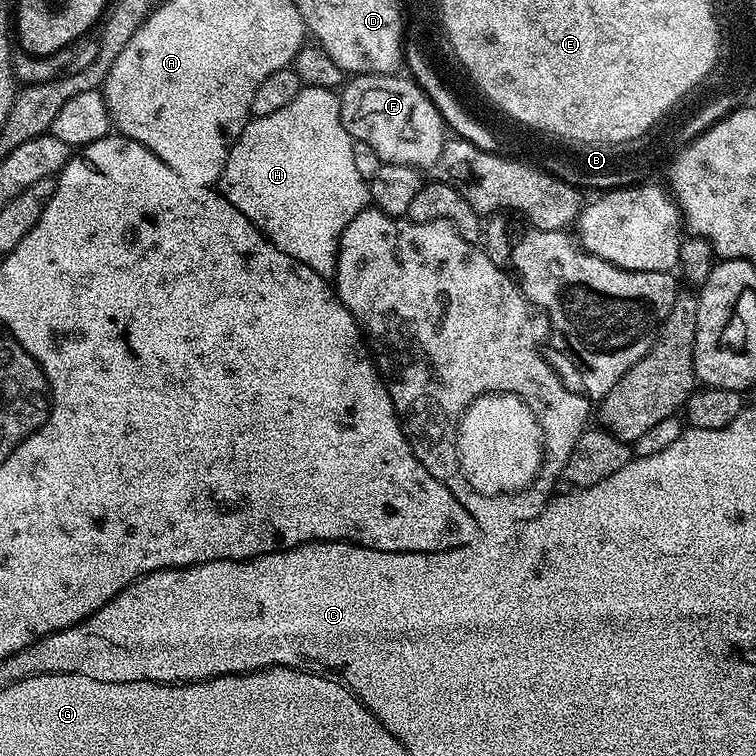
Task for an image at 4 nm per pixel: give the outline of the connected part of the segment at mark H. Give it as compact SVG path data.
M301 87L300 92L294 98L294 102L289 102L287 106L282 106L282 110L274 110L274 114L266 114L249 119L248 125L242 130L242 134L234 142L230 154L226 158L226 166L222 170L218 181L218 188L222 195L233 204L257 230L264 235L278 250L290 254L298 262L310 266L319 276L325 278L335 277L336 274L336 251L340 249L340 235L350 226L352 219L370 204L370 184L358 174L358 169L354 167L354 150L352 149L354 141L351 134L342 126L342 114L340 113L340 97L330 88L309 88Z

